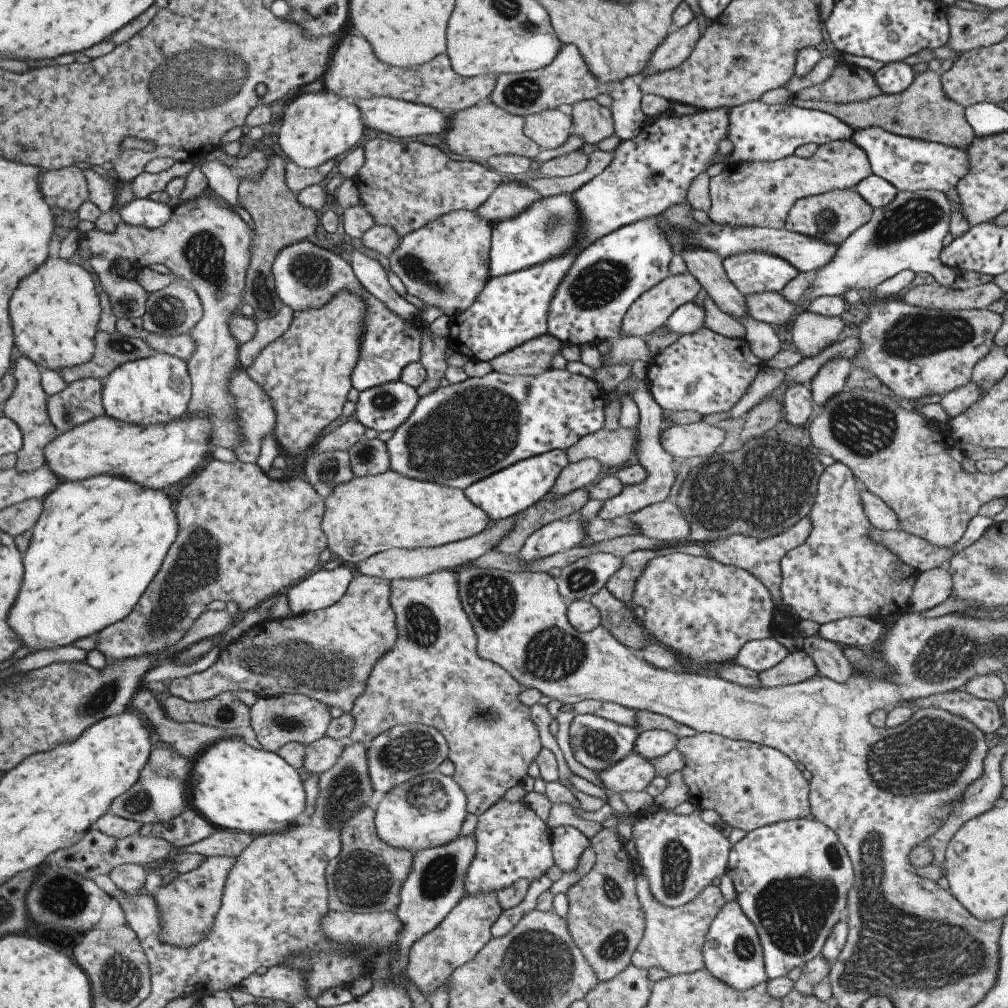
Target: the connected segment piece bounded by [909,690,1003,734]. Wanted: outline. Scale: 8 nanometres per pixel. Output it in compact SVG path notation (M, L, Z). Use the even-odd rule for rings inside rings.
M963 690L931 695L909 703L914 709L937 707L968 720L983 734L995 732L1003 724L1003 716L993 701L979 700Z

